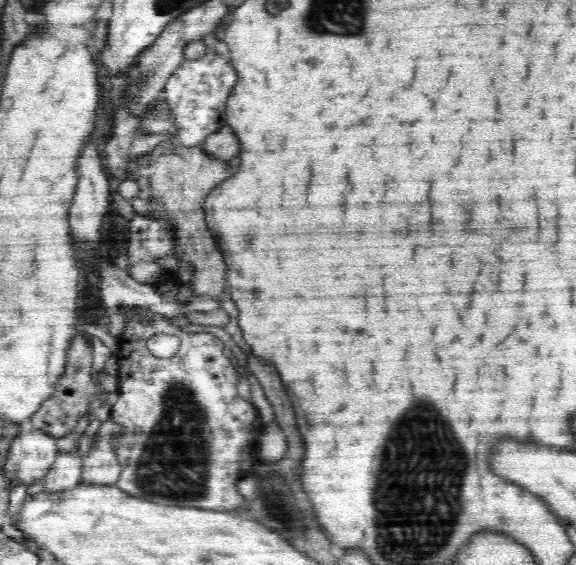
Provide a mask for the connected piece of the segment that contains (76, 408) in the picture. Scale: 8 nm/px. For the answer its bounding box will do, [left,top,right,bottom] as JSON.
[22,334,98,438]

